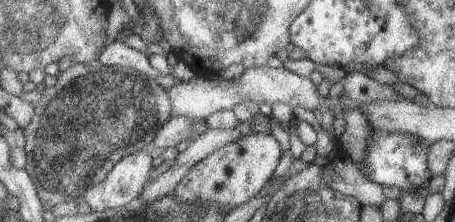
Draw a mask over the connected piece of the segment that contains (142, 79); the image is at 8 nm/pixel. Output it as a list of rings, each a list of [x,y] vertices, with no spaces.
[[[100,61],[93,66],[76,62],[70,69],[60,73],[57,84],[46,87],[42,92],[36,117],[26,129],[26,149],[29,151],[26,168],[39,185],[39,193],[44,201],[51,201],[55,206],[74,201],[102,183],[125,157],[146,150],[156,141],[165,123],[173,117],[169,89],[160,85],[156,78],[137,69],[108,67]]]

